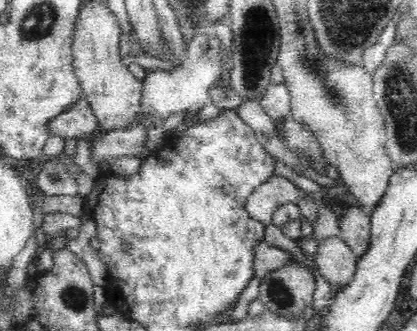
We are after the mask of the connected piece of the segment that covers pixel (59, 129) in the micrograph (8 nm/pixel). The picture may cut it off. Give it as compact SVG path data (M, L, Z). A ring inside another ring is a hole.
M82 96L68 111L52 119L50 131L61 139L76 139L80 134L94 133L97 128L96 114L90 102Z

